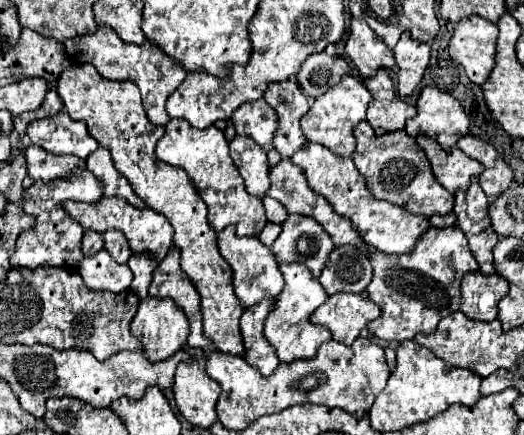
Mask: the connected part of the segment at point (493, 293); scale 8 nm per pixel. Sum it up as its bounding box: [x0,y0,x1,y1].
[460,272,508,322]

